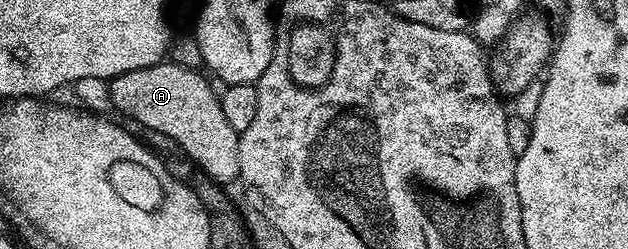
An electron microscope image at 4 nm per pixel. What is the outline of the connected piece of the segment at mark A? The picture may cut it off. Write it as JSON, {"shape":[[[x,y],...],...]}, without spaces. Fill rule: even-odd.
{"shape":[[[169,62],[144,66],[114,77],[109,81],[113,111],[123,112],[130,120],[159,132],[193,160],[206,176],[218,184],[230,186],[239,179],[239,133],[228,126],[220,110],[218,92],[202,77],[201,71],[184,70]]]}

